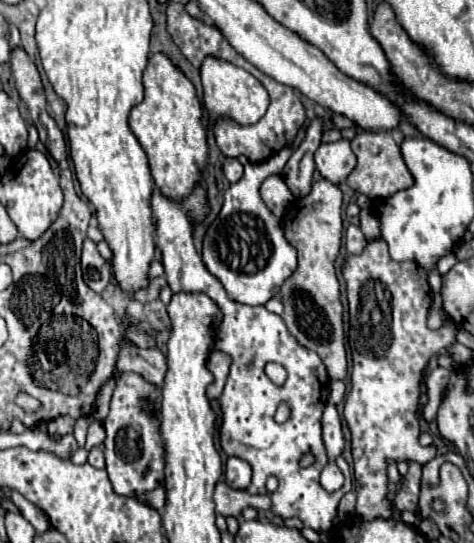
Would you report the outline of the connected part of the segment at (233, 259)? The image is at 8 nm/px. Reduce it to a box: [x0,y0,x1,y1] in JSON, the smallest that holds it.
[203,148,297,306]

